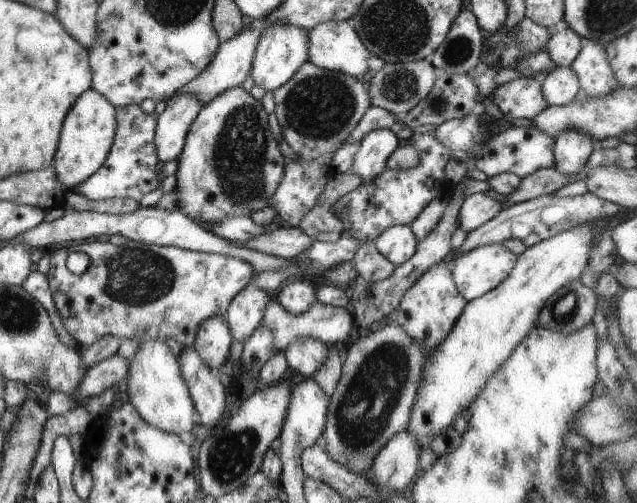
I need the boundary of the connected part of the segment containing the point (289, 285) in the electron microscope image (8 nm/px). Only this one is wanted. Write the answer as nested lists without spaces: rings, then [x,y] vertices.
[[[294,278],[286,282],[274,294],[273,299],[292,314],[304,312],[309,304],[316,301],[314,288],[304,278]]]

